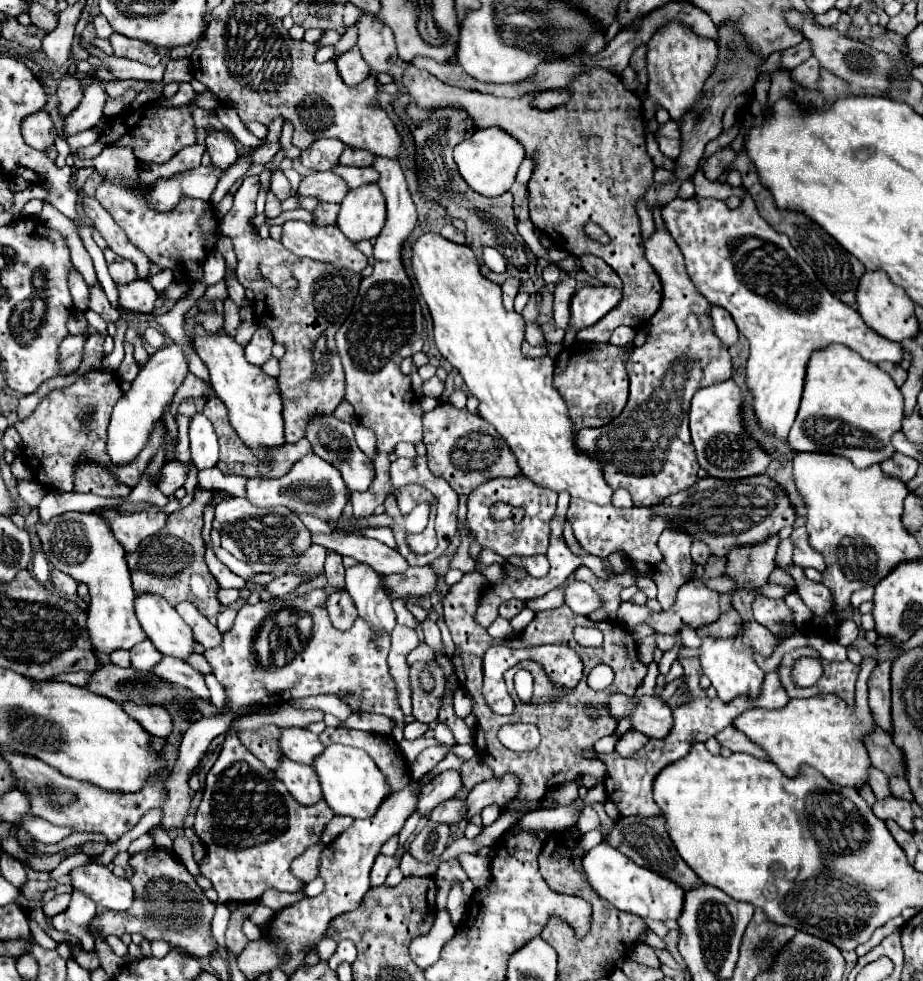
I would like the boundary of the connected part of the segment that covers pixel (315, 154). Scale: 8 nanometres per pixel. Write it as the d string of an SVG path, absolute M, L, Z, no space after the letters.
M320 138L316 140L308 150L302 152L300 160L310 170L332 170L338 166L338 158L344 152L344 144L340 140L332 138Z

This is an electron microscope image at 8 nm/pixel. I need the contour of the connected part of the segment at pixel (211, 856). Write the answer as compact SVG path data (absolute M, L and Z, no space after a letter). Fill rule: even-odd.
M226 732L222 752L206 776L206 788L194 820L194 834L204 842L208 852L200 864L200 872L212 882L214 890L218 892L216 902L256 902L268 888L276 888L282 892L298 892L304 882L290 872L290 864L310 846L320 844L324 826L332 820L332 816L334 812L330 810L330 806L326 806L324 800L314 806L298 804L286 790L286 786L274 778L274 772L270 772L240 742L238 734Z

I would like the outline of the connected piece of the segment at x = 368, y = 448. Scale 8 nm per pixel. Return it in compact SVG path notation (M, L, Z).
M352 420L352 428L356 434L356 444L358 448L368 456L368 458L376 458L376 434L372 434L366 426L362 426L358 420Z

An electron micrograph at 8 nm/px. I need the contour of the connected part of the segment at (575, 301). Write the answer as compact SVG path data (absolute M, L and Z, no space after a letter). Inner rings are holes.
M584 286L570 302L572 328L584 330L602 320L622 298L622 290L612 286Z

